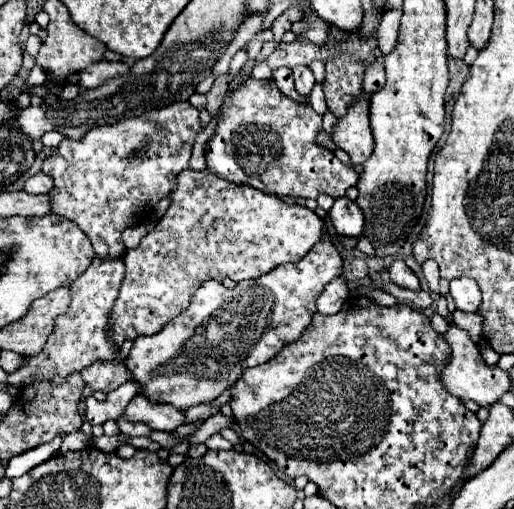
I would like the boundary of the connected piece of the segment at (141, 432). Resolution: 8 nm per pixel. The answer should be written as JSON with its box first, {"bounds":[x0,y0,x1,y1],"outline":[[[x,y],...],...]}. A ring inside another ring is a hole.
{"bounds":[117,420,151,436],"outline":[[[117,420],[117,426],[119,430],[125,434],[125,436],[149,436],[151,434],[151,428],[147,424],[133,424],[131,420]]]}

